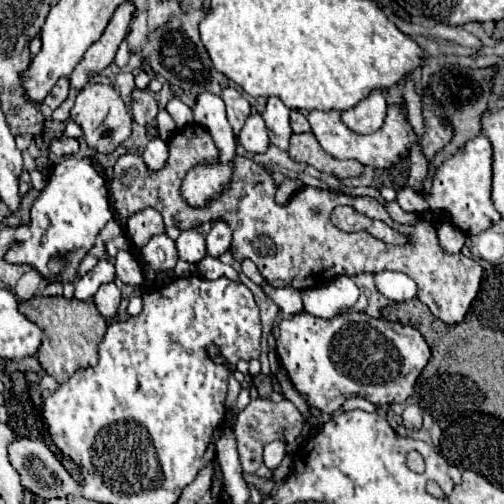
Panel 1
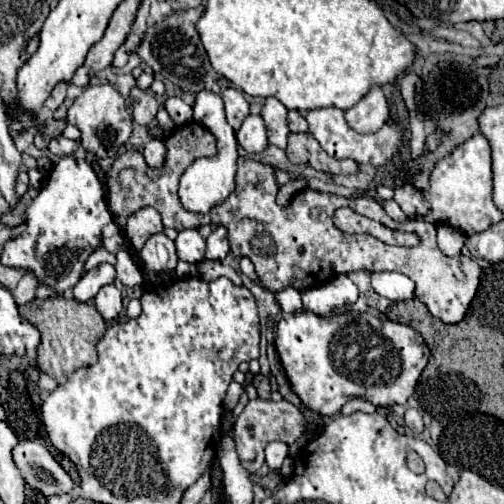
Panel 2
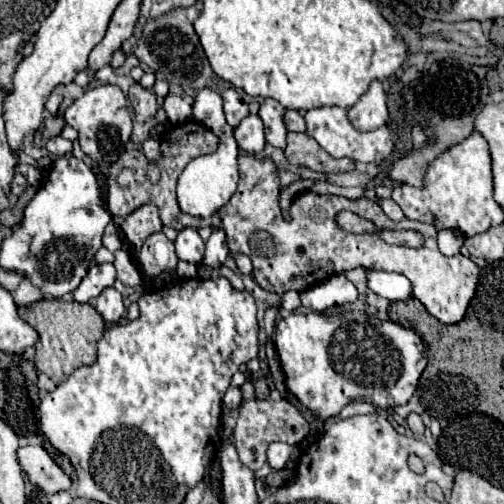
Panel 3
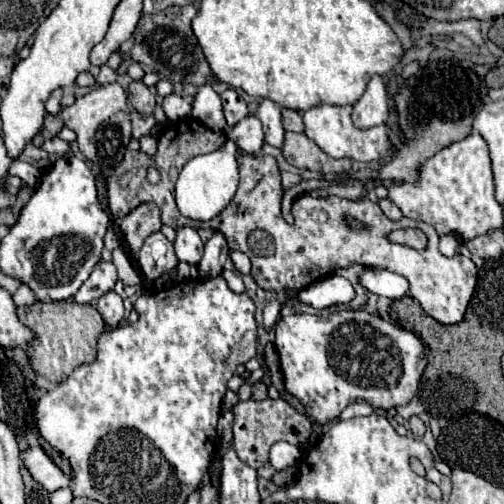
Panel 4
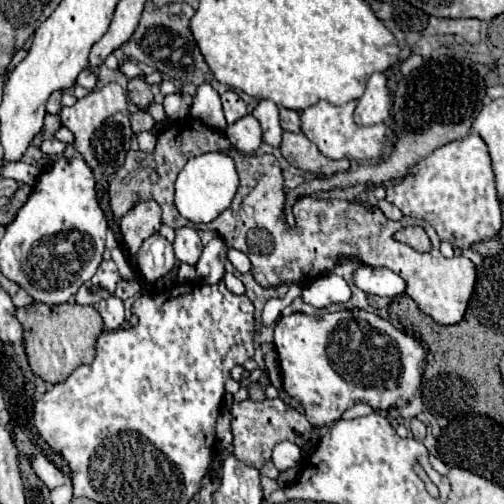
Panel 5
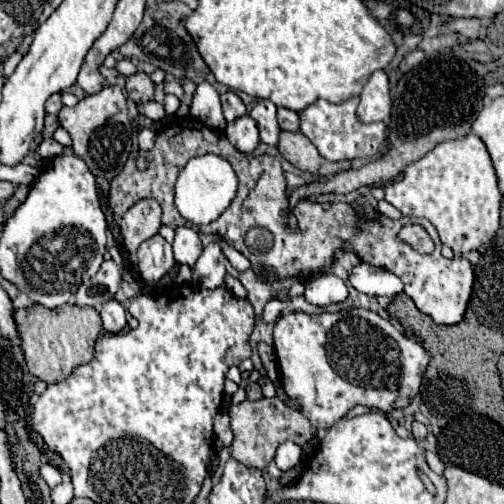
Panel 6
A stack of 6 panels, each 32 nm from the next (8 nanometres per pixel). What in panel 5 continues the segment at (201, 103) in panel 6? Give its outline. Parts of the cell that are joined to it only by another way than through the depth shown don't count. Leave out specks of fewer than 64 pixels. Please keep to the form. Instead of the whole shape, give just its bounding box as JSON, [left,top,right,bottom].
[190,82,228,132]

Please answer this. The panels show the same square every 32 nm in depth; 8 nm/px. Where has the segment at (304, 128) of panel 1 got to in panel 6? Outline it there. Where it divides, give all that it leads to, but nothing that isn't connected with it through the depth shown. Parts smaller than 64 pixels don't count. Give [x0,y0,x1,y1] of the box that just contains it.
[278,108,300,132]

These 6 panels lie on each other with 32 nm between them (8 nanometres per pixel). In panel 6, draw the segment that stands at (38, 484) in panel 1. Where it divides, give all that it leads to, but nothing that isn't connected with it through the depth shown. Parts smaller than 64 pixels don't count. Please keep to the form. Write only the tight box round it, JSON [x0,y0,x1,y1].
[38,462,62,488]

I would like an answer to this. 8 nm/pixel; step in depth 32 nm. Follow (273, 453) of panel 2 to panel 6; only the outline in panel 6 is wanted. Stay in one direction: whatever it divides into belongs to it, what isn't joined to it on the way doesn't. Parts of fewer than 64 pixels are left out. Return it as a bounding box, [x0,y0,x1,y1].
[274,442,302,470]

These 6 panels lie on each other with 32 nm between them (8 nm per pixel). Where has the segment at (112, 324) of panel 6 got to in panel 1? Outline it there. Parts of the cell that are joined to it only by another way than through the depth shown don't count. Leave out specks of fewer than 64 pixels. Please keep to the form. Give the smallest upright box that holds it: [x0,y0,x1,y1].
[94,282,120,318]

